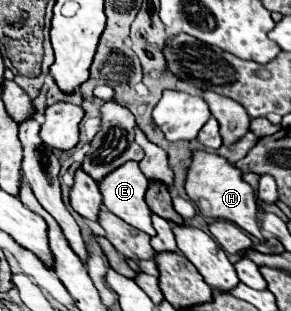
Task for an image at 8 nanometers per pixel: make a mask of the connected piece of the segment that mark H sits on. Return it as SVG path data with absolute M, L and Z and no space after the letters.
M195 151L193 163L187 171L185 191L189 199L199 207L199 213L213 219L225 219L241 227L245 233L251 233L261 243L265 243L265 237L261 233L261 227L257 223L257 205L255 205L255 193L253 187L241 177L241 171L231 165L225 157L217 153L207 151Z

